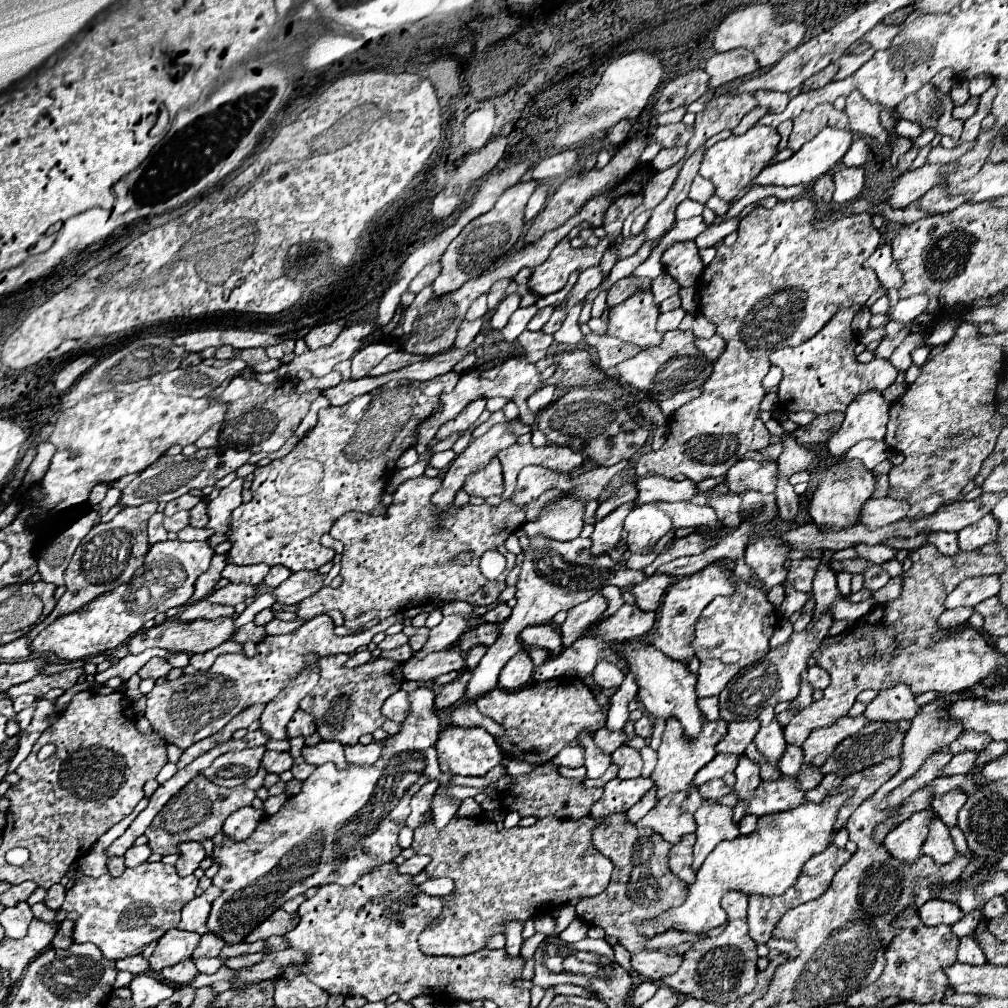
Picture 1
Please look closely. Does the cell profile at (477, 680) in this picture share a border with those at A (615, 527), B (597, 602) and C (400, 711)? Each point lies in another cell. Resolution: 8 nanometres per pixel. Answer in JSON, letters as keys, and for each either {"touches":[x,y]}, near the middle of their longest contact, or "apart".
{"A":{"touches":[590,550]},"B":{"touches":[583,601]},"C":"apart"}

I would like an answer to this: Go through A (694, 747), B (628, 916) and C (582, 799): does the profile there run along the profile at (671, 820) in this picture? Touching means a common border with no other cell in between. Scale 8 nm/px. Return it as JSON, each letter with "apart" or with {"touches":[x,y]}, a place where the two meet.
{"A":{"touches":[677,793]},"B":{"touches":[656,831]},"C":"apart"}

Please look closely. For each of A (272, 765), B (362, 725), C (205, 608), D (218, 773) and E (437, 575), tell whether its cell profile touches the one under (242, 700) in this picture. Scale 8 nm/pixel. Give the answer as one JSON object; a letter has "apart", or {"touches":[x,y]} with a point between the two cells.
{"A":"apart","B":{"touches":[335,654]},"C":"apart","D":"apart","E":{"touches":[298,626]}}

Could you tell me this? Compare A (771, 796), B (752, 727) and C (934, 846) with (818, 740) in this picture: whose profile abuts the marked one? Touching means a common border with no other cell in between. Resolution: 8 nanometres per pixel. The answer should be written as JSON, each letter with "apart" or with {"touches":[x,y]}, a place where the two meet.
{"A":"apart","B":"apart","C":"apart"}

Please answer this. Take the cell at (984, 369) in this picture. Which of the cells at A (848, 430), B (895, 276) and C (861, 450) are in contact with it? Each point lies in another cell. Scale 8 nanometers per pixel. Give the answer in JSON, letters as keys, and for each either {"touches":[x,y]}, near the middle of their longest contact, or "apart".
{"A":{"touches":[888,421]},"B":"apart","C":{"touches":[887,446]}}

